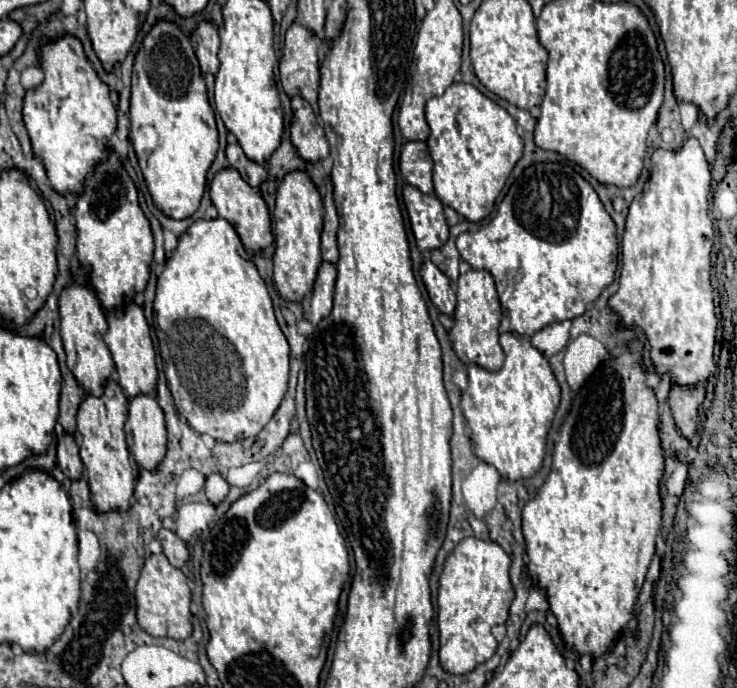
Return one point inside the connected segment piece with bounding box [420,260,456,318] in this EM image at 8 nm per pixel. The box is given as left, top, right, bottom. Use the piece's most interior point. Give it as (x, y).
(437, 283)

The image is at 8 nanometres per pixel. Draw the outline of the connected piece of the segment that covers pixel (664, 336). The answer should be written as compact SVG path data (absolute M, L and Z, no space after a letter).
M686 138L678 150L654 150L648 186L632 200L626 218L620 288L608 302L612 310L620 312L626 326L638 326L646 334L656 372L668 372L676 384L706 382L716 372L714 338L718 320L710 284L710 254L714 244L714 224L708 214L710 180L710 164L696 138Z

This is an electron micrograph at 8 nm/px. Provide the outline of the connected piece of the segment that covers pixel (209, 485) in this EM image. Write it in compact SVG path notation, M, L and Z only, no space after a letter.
M210 474L210 476L206 478L206 488L204 488L204 492L206 492L208 500L210 500L214 506L218 506L218 504L228 496L228 490L230 490L230 486L228 486L228 482L226 482L220 474Z

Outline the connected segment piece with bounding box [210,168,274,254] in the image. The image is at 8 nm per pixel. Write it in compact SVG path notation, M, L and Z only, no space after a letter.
M232 168L218 172L210 184L210 198L218 210L218 216L228 220L234 226L244 248L250 254L258 254L274 242L274 236L270 232L270 214L268 214L266 202L262 200L262 196L258 192L254 192L254 188L250 188L250 184L244 184L240 172L236 172Z

